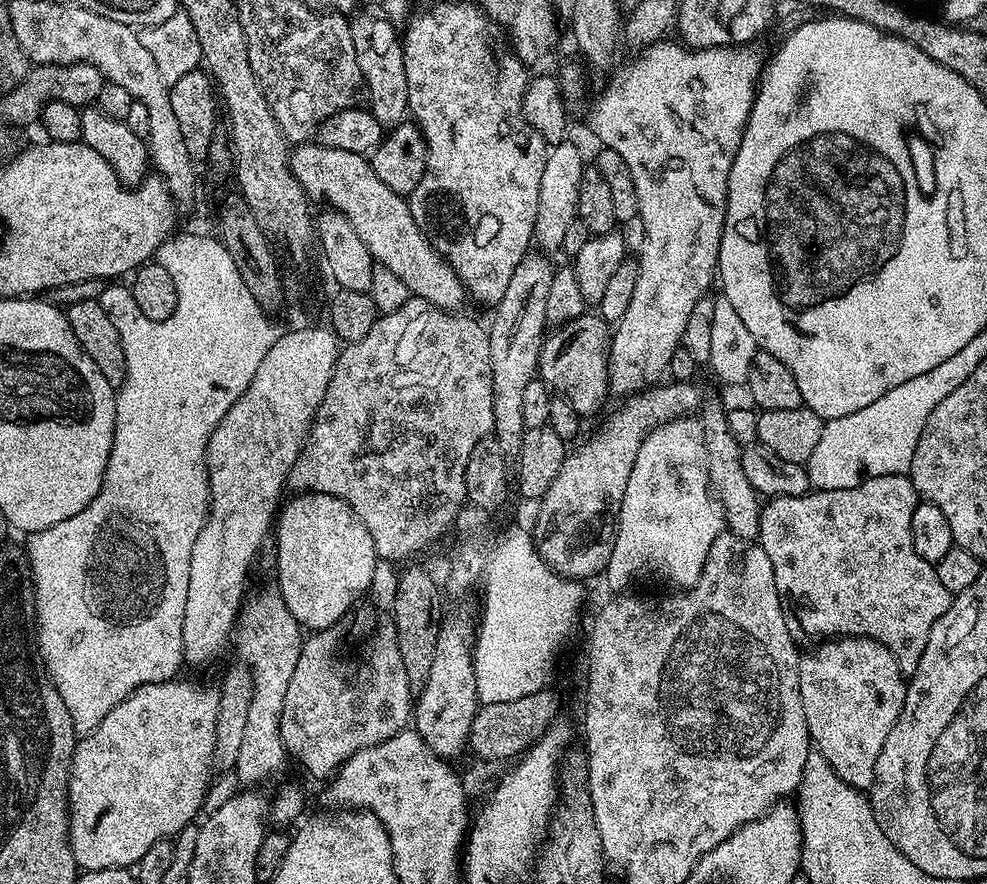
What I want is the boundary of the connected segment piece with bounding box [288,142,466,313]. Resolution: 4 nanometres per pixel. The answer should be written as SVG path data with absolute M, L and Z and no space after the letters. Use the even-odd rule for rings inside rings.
M305 142L295 145L289 151L288 165L294 178L298 178L309 201L325 200L328 203L325 205L331 211L340 212L346 218L350 218L350 226L354 226L358 238L362 238L362 242L366 242L366 250L370 250L372 259L376 263L386 266L386 270L393 272L397 278L402 278L402 282L406 282L412 296L430 302L443 312L459 313L463 309L460 307L463 306L464 300L466 301L466 293L458 274L444 257L437 254L432 243L426 238L426 234L422 234L418 222L414 222L414 214L410 214L407 199L399 196L394 190L390 190L390 186L386 186L386 182L382 182L378 178L378 174L374 174L372 161L367 155L350 154L350 150L334 150L330 146L322 146L318 142Z

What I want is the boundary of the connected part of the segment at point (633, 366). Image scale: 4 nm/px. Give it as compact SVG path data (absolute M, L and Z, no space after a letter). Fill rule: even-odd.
M661 42L647 45L635 53L629 64L624 64L608 80L608 85L600 92L600 97L592 104L592 113L588 116L588 124L592 132L601 141L603 147L618 150L622 154L622 162L626 162L630 170L630 178L634 178L634 190L638 194L638 224L644 227L644 241L640 244L638 255L638 283L634 285L634 295L630 301L630 310L615 325L611 333L612 346L608 354L608 387L615 390L621 388L624 394L635 394L649 386L655 385L668 372L668 363L674 350L681 345L683 330L689 321L693 307L698 300L709 295L708 287L714 284L718 276L720 263L720 243L726 218L726 202L728 201L728 179L730 166L734 166L734 158L738 154L738 146L742 146L742 134L746 130L746 122L750 118L750 110L754 106L756 89L760 82L760 74L764 71L765 61L752 46L729 46L727 48L701 48L689 50L679 43Z

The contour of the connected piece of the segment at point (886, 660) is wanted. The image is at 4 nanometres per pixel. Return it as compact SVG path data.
M845 636L820 642L816 649L807 656L800 657L800 693L802 710L806 714L808 739L815 751L826 758L828 765L852 788L871 789L876 777L878 754L886 742L886 734L899 718L904 705L906 678L900 673L898 662L882 642L865 636Z

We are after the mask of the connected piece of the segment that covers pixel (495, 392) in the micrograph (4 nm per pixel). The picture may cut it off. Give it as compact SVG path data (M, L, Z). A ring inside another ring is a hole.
M529 254L518 262L514 275L510 278L510 286L506 286L506 294L502 294L502 302L494 305L496 312L492 316L492 324L487 325L490 338L490 370L492 371L492 397L494 398L494 439L500 443L500 449L505 457L515 457L524 437L524 423L522 422L522 390L531 380L537 379L540 366L540 346L546 335L546 297L550 290L550 278L554 271L549 257L544 254Z

